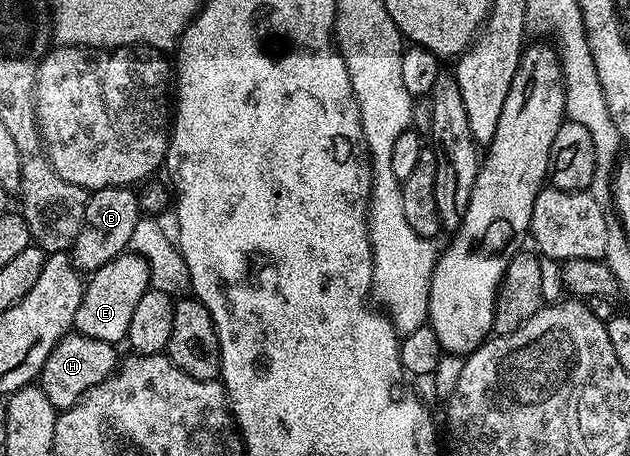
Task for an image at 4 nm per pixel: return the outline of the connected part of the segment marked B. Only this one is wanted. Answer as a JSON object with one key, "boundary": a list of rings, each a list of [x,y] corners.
{"boundary":[[[117,187],[98,189],[89,196],[84,222],[70,250],[72,264],[77,269],[81,271],[101,269],[106,263],[110,263],[110,259],[119,257],[121,253],[127,250],[130,235],[133,234],[135,224],[142,217],[137,194],[132,194],[132,192],[131,188]]]}

